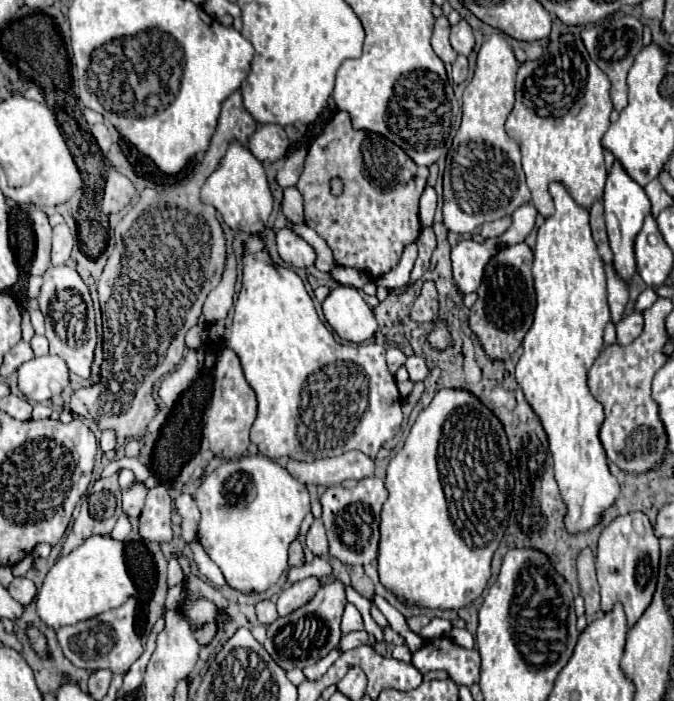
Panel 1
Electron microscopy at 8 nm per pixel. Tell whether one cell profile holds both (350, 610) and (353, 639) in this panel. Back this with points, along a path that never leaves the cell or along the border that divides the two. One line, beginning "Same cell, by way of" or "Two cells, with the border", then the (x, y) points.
Two cells, with the border (342, 635), (349, 634), (349, 632), (361, 631), (364, 629)

